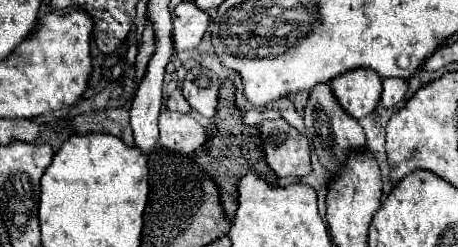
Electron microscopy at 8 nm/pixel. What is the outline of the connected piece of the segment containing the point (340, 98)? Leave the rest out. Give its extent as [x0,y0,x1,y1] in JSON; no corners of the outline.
[332,71,382,119]

